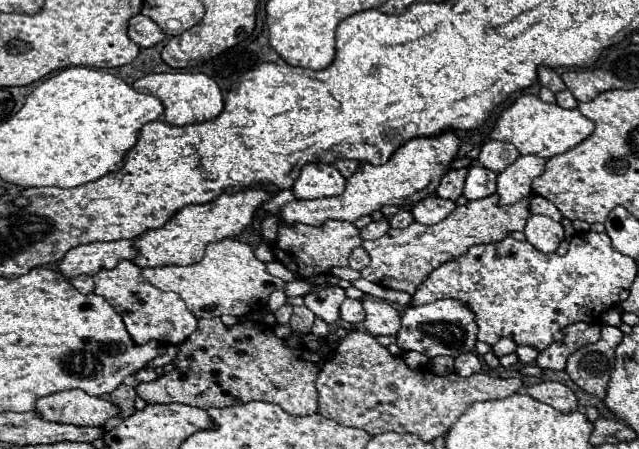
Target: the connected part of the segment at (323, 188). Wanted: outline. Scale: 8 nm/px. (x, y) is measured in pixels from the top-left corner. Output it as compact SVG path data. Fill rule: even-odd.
M313 162L305 164L291 192L299 200L315 200L327 196L339 196L345 190L345 178L331 164Z

